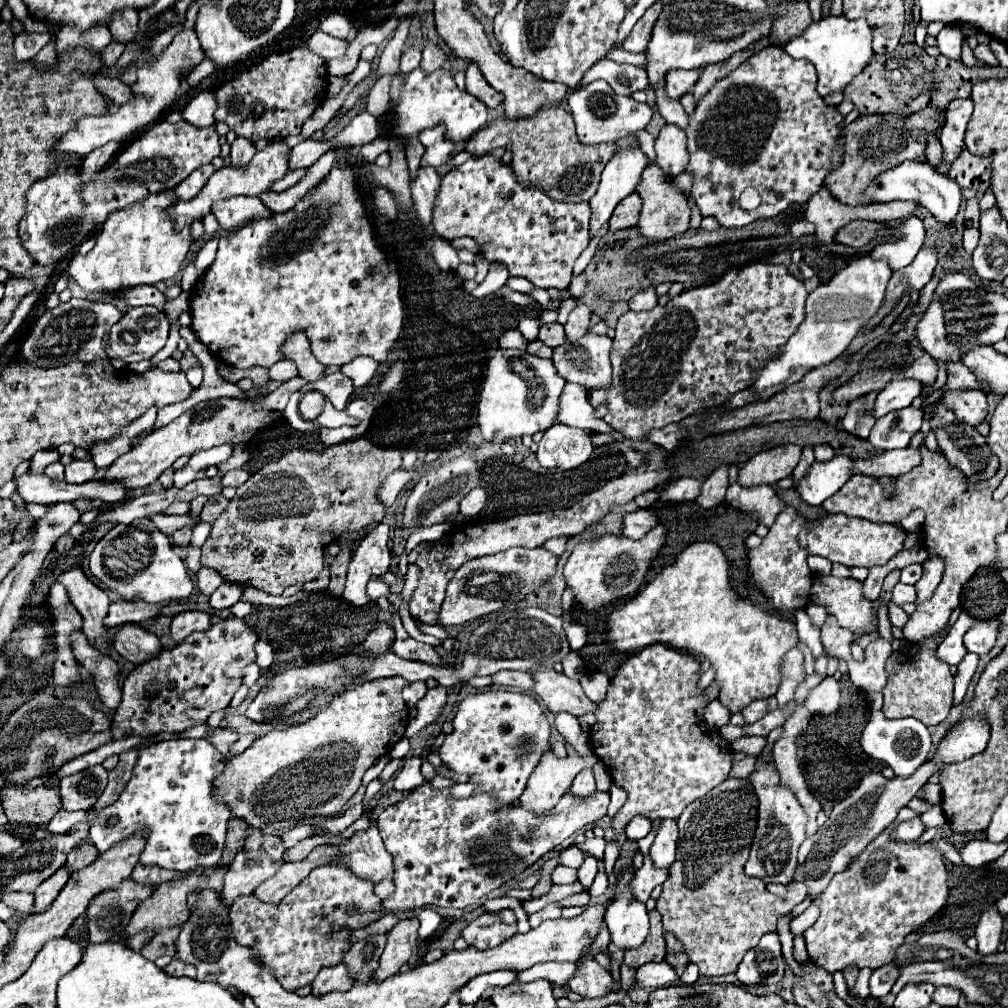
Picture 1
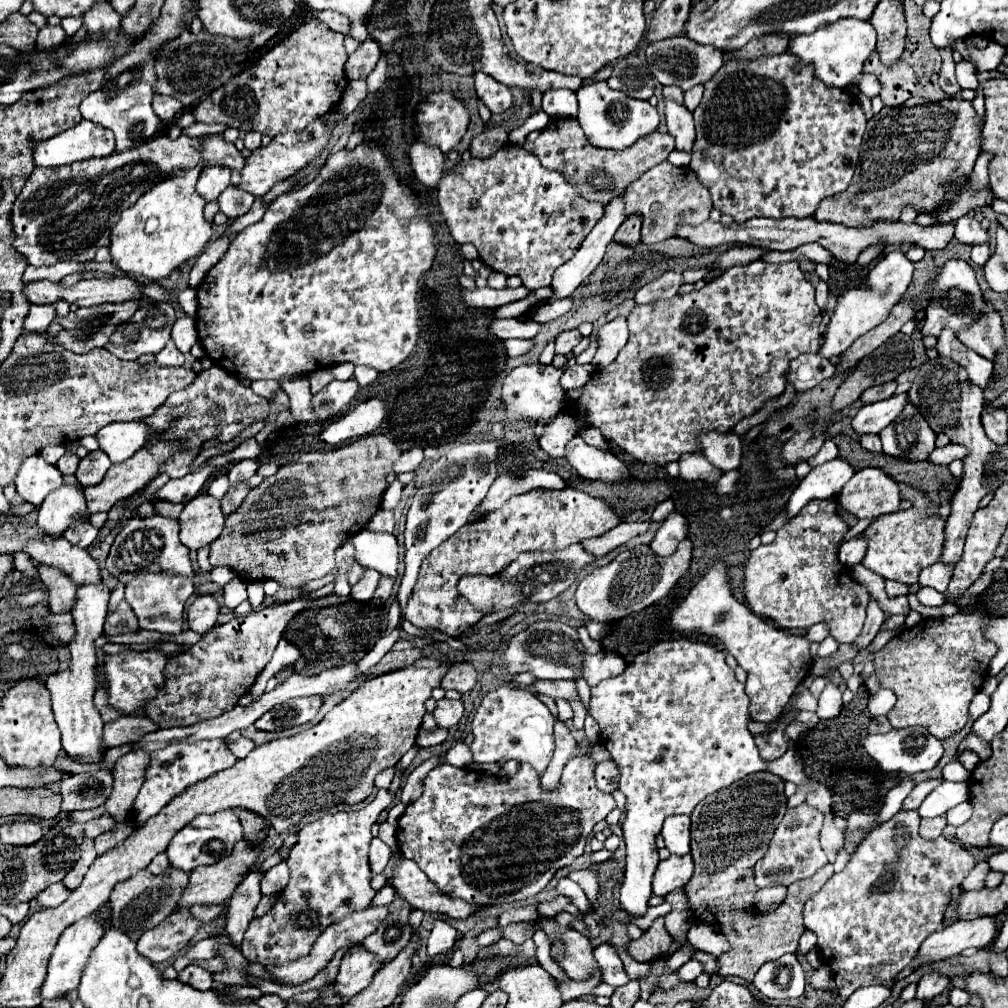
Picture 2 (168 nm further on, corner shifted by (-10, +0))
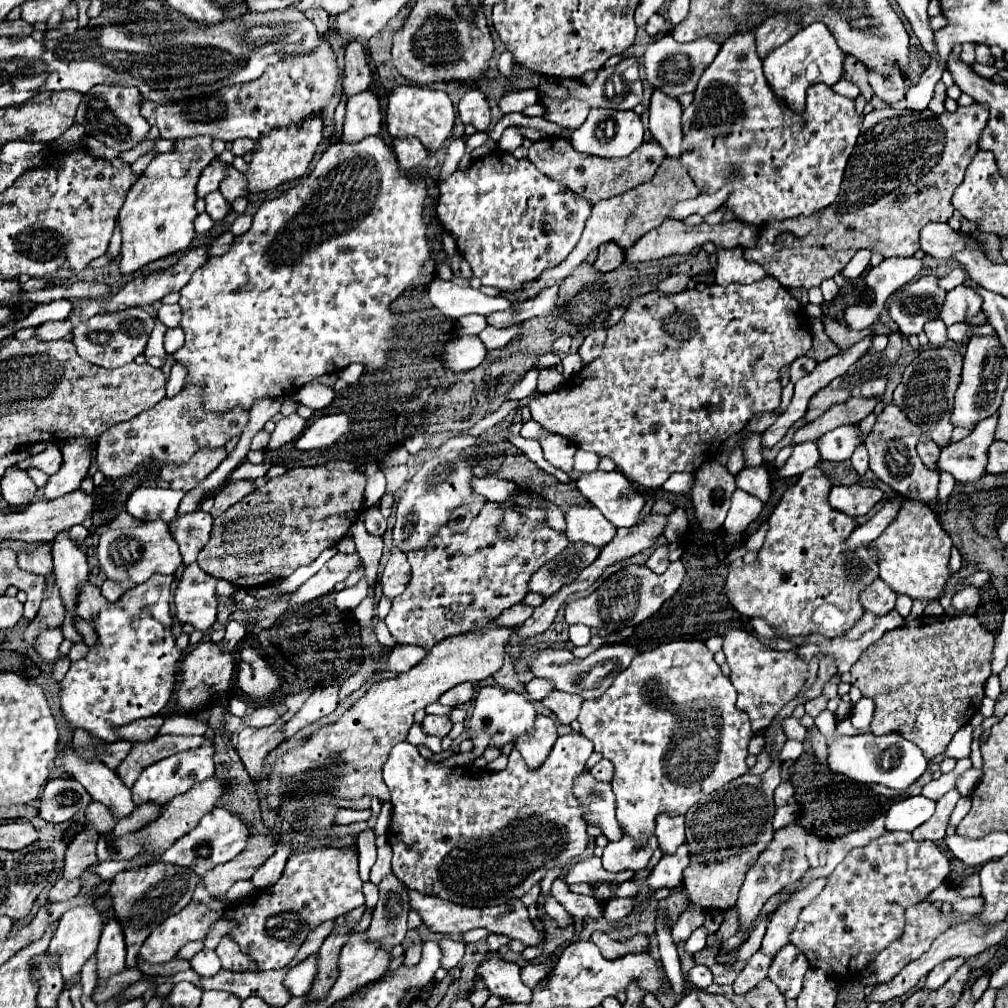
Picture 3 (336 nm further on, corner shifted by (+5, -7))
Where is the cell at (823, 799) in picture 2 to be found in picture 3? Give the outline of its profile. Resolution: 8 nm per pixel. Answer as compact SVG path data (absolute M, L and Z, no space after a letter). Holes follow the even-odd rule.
M671 641L671 643L659 645L659 647L651 649L651 651L639 653L631 661L631 665L623 673L619 673L615 677L611 687L601 697L583 701L581 713L577 717L577 721L581 723L581 733L591 743L595 743L595 751L597 753L601 753L605 759L609 759L615 765L615 777L611 781L611 789L613 789L613 793L617 797L617 821L621 823L623 835L635 839L637 843L645 843L653 835L653 831L655 831L655 819L657 819L657 815L661 815L661 813L665 813L665 815L685 815L703 795L707 795L707 793L711 793L715 789L721 789L725 783L729 783L729 781L749 773L749 767L747 767L745 759L747 759L747 743L749 743L753 731L751 731L747 713L743 713L743 711L739 711L735 707L735 699L737 699L735 687L721 673L719 665L713 661L713 655L705 647L705 643L701 643L701 641Z

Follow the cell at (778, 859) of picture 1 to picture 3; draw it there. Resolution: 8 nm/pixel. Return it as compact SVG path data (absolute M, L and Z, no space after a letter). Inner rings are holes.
M789 823L783 829L775 831L773 841L769 843L769 847L757 857L757 861L753 863L753 867L747 871L745 883L743 883L741 891L739 891L739 901L737 901L735 907L739 911L741 929L745 929L745 927L749 927L753 923L753 919L759 915L761 907L765 905L765 901L771 895L775 895L783 887L795 883L809 869L809 861L807 861L807 855L805 855L807 835L809 833L801 825L797 825L797 823Z

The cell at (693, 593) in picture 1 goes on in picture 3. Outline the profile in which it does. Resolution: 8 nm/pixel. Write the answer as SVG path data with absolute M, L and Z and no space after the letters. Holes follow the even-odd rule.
M727 627L723 635L723 653L731 667L731 683L739 693L737 707L749 715L753 731L767 727L779 709L795 699L807 679L807 663L803 663L795 651L775 651L745 629Z

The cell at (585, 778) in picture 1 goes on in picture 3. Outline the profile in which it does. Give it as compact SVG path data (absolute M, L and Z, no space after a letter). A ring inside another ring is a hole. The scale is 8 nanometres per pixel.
M601 759L593 769L589 769L589 773L591 773L597 781L609 783L609 781L613 779L613 763L607 761L607 759Z

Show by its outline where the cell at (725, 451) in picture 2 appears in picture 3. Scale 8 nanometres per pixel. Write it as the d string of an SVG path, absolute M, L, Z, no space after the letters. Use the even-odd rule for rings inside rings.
M761 465L761 467L751 467L751 469L741 469L737 475L735 475L735 481L737 481L737 487L759 497L761 501L767 501L769 499L769 477L767 477L767 469Z

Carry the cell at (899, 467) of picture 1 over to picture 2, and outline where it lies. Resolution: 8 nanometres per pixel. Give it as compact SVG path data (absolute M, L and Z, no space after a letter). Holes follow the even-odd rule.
M948 444L944 448L936 448L932 452L932 460L930 462L934 462L934 464L946 464L948 466L950 462L964 460L966 456L968 456L968 450L964 446L960 446L960 444Z

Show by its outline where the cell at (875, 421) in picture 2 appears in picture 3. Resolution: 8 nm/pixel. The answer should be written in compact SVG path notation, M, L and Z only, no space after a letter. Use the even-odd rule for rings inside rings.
M841 425L833 431L819 437L817 447L821 451L821 459L827 461L845 461L853 455L853 451L863 443L859 425Z

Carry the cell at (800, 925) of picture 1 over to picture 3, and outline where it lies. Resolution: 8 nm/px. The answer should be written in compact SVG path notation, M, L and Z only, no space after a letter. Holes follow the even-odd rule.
M785 945L773 959L769 967L769 979L785 993L785 997L795 999L803 987L803 975L809 969L807 957L793 945Z

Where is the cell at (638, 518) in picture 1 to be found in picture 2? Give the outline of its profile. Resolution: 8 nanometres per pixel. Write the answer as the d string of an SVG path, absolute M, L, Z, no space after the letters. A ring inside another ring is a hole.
M674 512L666 522L662 522L662 526L656 532L656 538L650 544L650 548L658 556L672 556L676 552L680 540L686 538L686 534L688 534L686 518L678 512Z

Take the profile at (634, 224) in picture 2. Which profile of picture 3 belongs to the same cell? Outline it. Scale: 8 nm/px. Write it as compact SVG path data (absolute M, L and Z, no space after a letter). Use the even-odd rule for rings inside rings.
M603 243L599 247L599 257L595 261L595 269L601 273L617 269L625 261L625 251L617 247L617 243Z

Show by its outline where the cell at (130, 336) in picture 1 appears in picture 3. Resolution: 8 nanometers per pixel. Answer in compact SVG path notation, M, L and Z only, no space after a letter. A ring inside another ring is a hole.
M131 307L111 315L95 315L87 323L75 327L73 343L77 347L77 353L89 363L95 363L105 369L115 369L131 363L137 355L145 351L145 343L149 341L153 323L155 319L149 313L145 313L141 307Z

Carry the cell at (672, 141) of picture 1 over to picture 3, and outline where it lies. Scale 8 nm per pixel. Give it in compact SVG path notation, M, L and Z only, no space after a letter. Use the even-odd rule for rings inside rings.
M655 91L649 105L649 131L653 139L665 149L667 157L681 155L681 105L677 99Z

